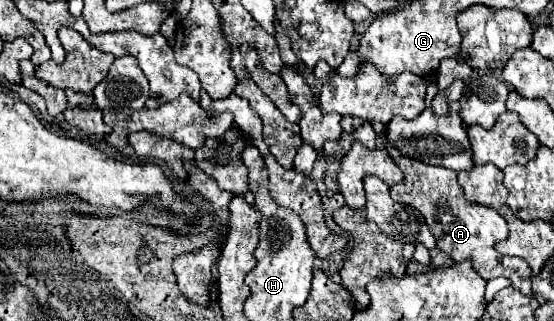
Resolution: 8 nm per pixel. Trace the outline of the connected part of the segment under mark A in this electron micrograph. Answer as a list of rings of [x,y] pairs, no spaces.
[[[383,126],[381,138],[385,142],[385,148],[393,156],[395,164],[405,174],[401,184],[391,186],[391,198],[395,202],[403,202],[403,204],[409,204],[409,206],[417,208],[425,216],[425,222],[431,228],[431,234],[437,238],[437,246],[445,254],[449,254],[455,262],[469,258],[469,260],[473,260],[473,268],[485,280],[505,276],[523,294],[533,294],[531,292],[531,268],[525,264],[525,260],[499,256],[499,252],[495,252],[495,248],[493,248],[495,242],[507,238],[507,232],[509,232],[507,222],[493,208],[479,206],[475,202],[467,202],[465,194],[463,194],[463,188],[457,184],[457,174],[453,170],[447,170],[447,168],[441,168],[441,166],[429,166],[429,164],[423,164],[419,160],[407,158],[401,152],[397,152],[387,142],[385,130],[387,128]]]

